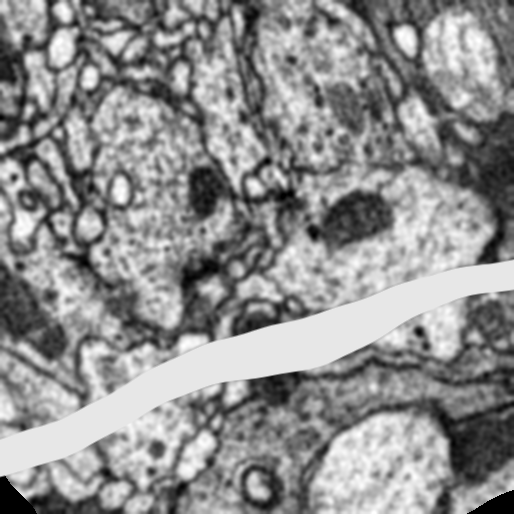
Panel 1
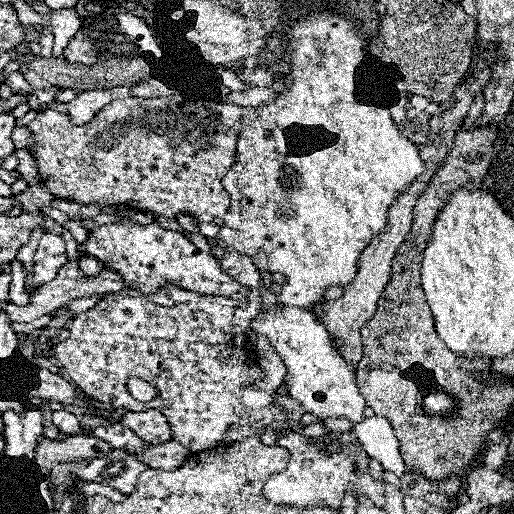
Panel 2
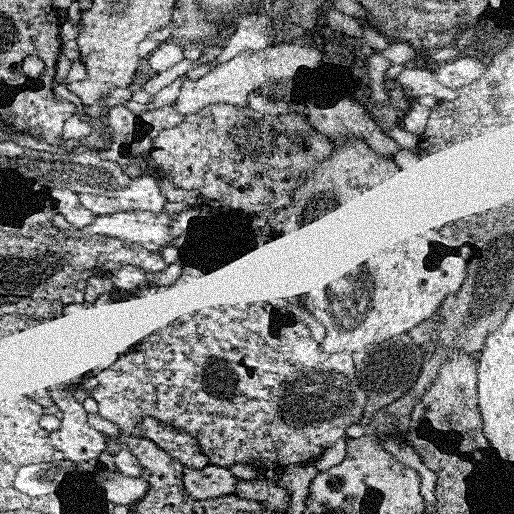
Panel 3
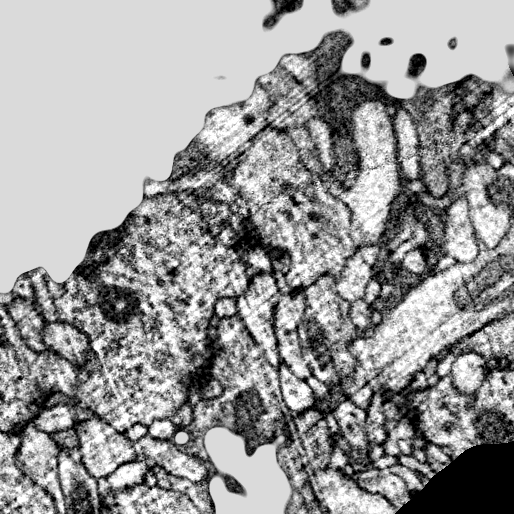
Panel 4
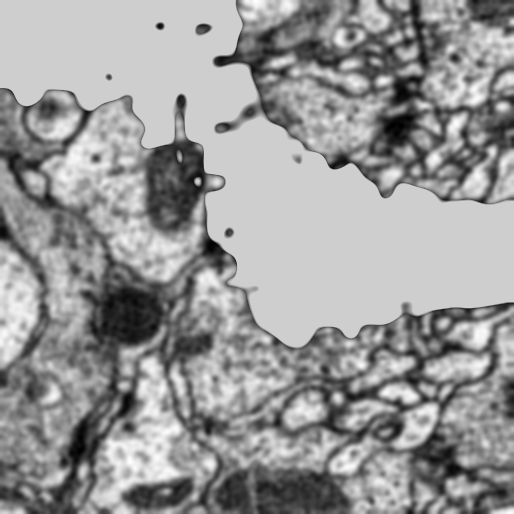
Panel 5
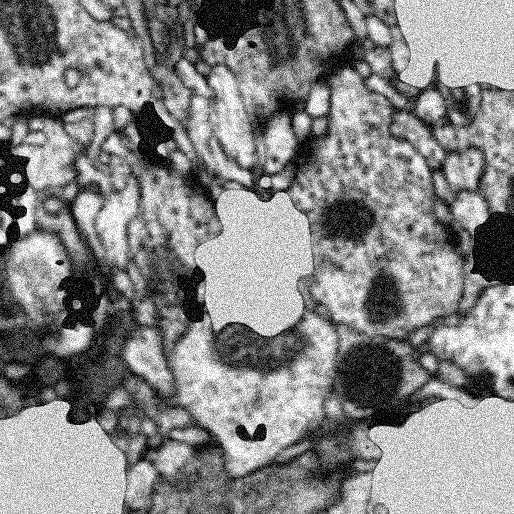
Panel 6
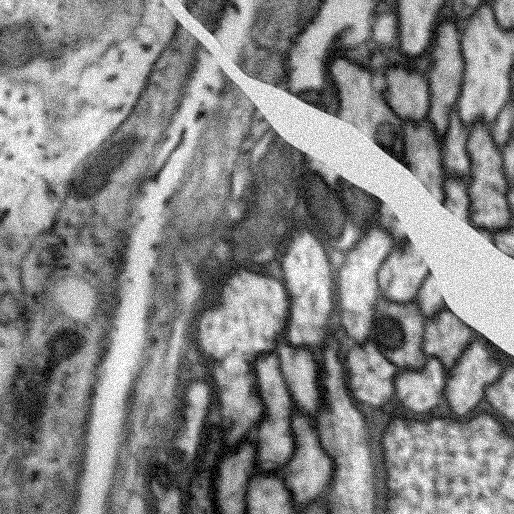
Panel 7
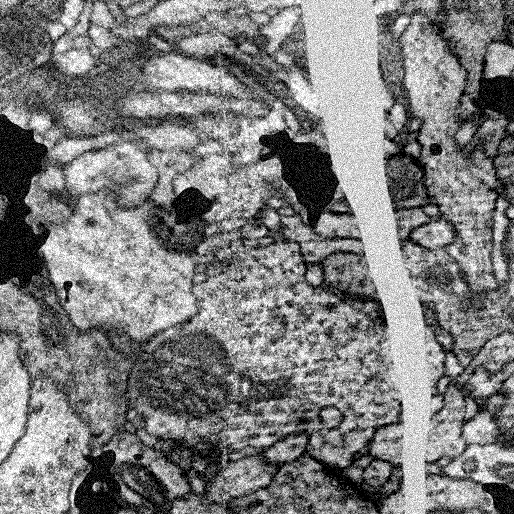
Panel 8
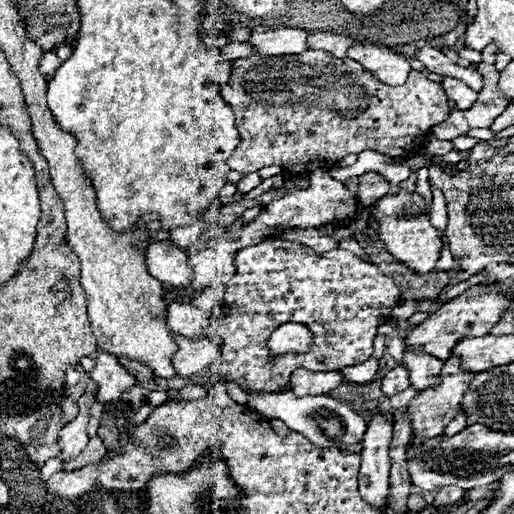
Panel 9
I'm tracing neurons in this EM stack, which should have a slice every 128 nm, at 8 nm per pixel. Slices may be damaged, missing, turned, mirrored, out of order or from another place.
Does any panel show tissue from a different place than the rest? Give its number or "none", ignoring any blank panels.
7

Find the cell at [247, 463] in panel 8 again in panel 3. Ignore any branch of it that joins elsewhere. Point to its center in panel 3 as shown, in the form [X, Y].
[215, 481]

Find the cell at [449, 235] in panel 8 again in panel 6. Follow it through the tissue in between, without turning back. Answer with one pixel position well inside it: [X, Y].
[192, 78]

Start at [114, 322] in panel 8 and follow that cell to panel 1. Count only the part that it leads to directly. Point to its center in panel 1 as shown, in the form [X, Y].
[389, 241]

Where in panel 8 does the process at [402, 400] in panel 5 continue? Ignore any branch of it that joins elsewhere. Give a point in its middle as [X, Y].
[377, 474]

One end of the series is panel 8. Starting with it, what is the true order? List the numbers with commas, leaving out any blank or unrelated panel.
8, 4, 3, 6, 5, 1, 2, 9

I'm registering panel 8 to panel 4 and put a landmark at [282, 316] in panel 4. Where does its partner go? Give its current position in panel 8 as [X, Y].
[340, 222]

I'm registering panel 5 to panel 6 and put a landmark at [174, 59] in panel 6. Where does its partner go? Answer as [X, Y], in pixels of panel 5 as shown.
[458, 141]

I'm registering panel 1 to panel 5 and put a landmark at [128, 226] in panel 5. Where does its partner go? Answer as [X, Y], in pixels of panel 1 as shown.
[337, 287]

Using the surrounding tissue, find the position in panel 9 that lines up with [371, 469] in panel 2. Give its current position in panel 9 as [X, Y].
[80, 425]

